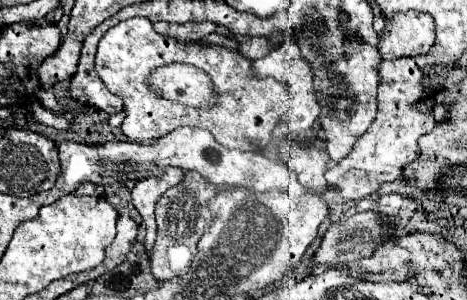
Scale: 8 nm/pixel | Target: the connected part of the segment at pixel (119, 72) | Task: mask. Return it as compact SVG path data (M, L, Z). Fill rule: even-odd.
M146 18L124 20L102 36L96 52L96 72L110 92L124 98L124 110L128 116L122 122L122 132L134 142L158 140L178 126L198 126L210 130L212 136L228 148L260 152L266 148L270 132L280 116L286 114L290 104L288 88L276 80L258 80L252 74L252 62L238 52L220 46L202 46L200 42L184 44L180 40L162 36ZM172 62L190 64L208 72L216 94L216 104L194 108L158 96L158 92L150 88L150 72Z

